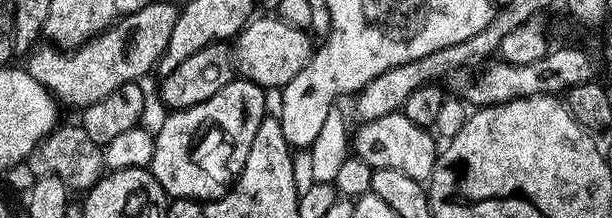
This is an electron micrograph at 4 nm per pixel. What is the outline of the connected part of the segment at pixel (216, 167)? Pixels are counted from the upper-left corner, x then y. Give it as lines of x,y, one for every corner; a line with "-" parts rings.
243,78
231,80
229,86
225,86
225,90
217,90
217,94
213,94
213,98
215,102
211,102
209,106
205,106
205,102
203,102
203,110
201,110
201,102
197,102
197,106
168,111
159,132
157,128
154,133
155,149
149,171
154,176
155,181
162,186
164,193
175,200
198,200
200,202
216,200
226,194
235,183
233,178
227,178
229,176
227,164
229,164
233,154
193,156
193,148
197,146
197,142
189,142
189,136
197,128
199,120
203,116
207,116
207,108
217,108
217,106
219,108
229,108
229,106
233,108
233,106
237,106
239,110
227,110
229,116
233,112
243,116

